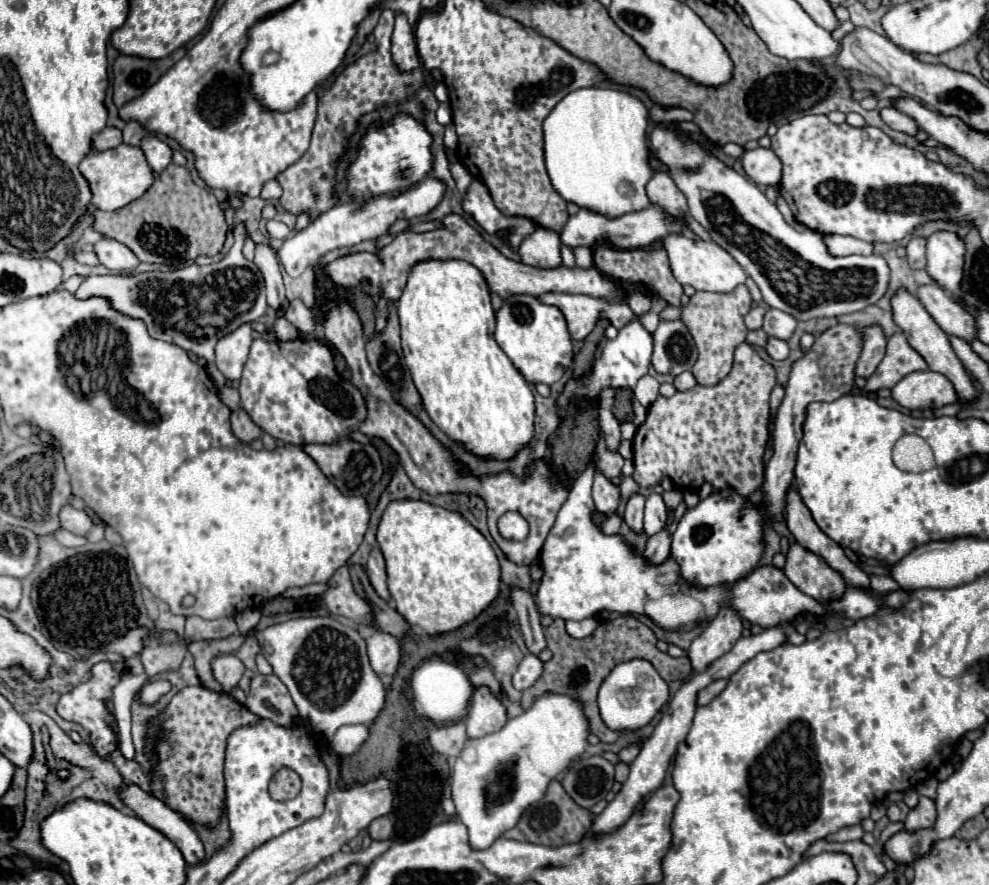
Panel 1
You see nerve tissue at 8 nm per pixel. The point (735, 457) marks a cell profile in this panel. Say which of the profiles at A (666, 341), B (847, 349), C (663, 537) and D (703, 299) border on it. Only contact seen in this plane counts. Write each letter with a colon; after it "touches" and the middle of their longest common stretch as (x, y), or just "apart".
A: apart
B: touches (764, 476)
C: apart
D: touches (727, 373)

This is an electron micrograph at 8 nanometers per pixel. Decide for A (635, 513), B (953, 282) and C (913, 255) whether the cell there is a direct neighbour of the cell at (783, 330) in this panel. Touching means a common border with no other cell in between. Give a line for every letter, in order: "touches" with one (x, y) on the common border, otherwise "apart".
A: apart
B: apart
C: apart

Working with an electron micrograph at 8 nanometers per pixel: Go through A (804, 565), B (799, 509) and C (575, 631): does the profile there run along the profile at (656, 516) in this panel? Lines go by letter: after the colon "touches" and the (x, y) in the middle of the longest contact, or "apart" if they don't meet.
A: apart
B: apart
C: apart

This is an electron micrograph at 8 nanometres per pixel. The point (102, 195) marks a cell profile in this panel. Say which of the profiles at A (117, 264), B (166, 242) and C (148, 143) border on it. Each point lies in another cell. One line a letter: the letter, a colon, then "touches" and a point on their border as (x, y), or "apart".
A: apart
B: touches (128, 202)
C: touches (146, 160)

